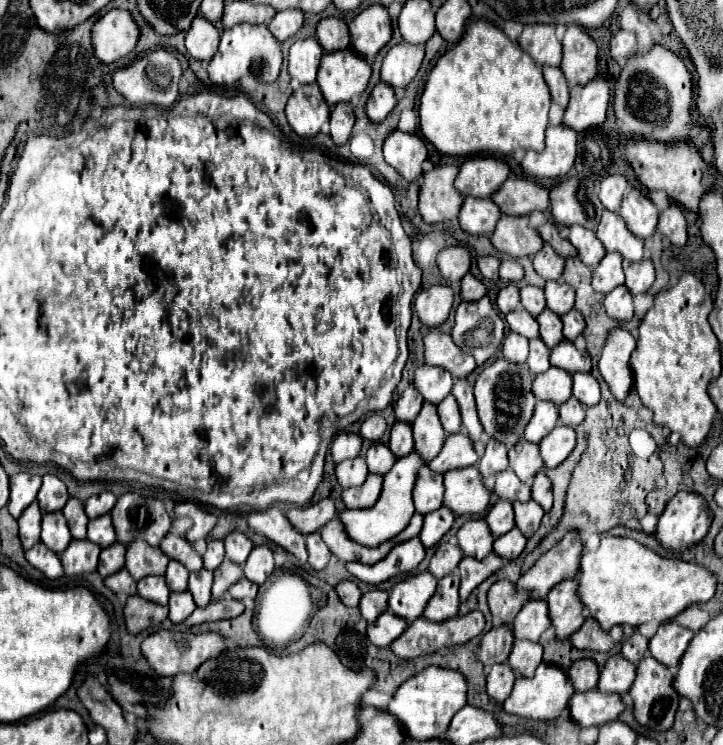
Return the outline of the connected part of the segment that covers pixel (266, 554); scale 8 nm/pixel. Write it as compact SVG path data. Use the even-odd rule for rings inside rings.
M256 546L250 552L250 556L248 556L248 560L242 568L244 568L244 576L250 582L262 586L270 578L270 574L274 572L274 554L272 554L272 550L268 546Z

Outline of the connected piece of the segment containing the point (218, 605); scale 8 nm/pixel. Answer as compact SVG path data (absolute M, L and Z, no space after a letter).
M216 600L210 602L206 608L196 608L188 618L186 618L186 626L198 626L204 622L216 622L216 620L224 620L224 618L234 618L240 614L240 604L236 600Z

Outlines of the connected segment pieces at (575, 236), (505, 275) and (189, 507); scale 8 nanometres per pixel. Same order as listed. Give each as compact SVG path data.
M570 226L568 240L576 248L580 262L590 266L590 268L594 268L602 260L602 256L606 254L606 250L600 244L600 240L596 238L596 234L586 230L586 228L582 228L582 226Z
M504 258L500 264L500 280L504 284L518 284L524 278L522 266L514 258Z
M180 502L180 504L176 504L174 514L176 516L190 516L194 520L192 530L186 534L186 538L188 538L190 544L196 542L196 540L200 540L200 538L208 538L210 530L216 526L216 520L218 520L214 514L210 514L208 510L200 508L198 504L192 504L192 502Z

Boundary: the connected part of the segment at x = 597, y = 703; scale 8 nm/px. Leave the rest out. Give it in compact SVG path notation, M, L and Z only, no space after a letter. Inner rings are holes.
M594 688L588 692L576 692L568 702L568 710L580 728L588 728L616 720L624 710L624 704L618 694L602 694Z

